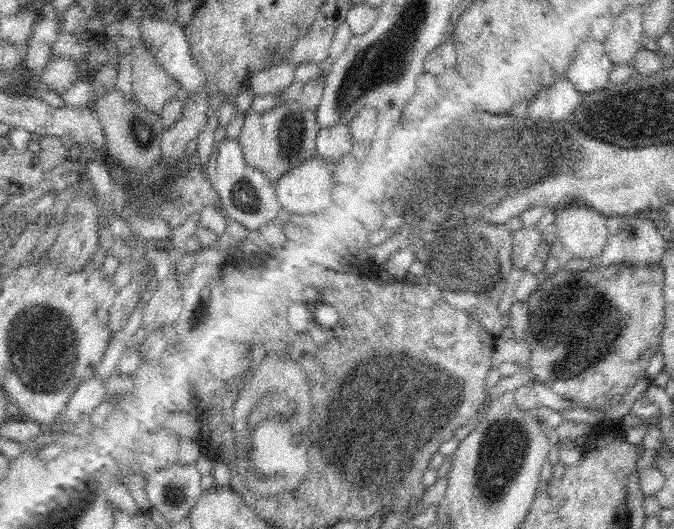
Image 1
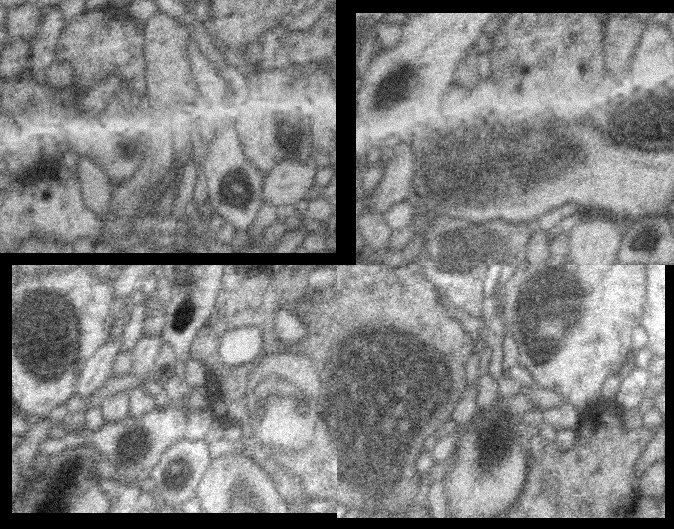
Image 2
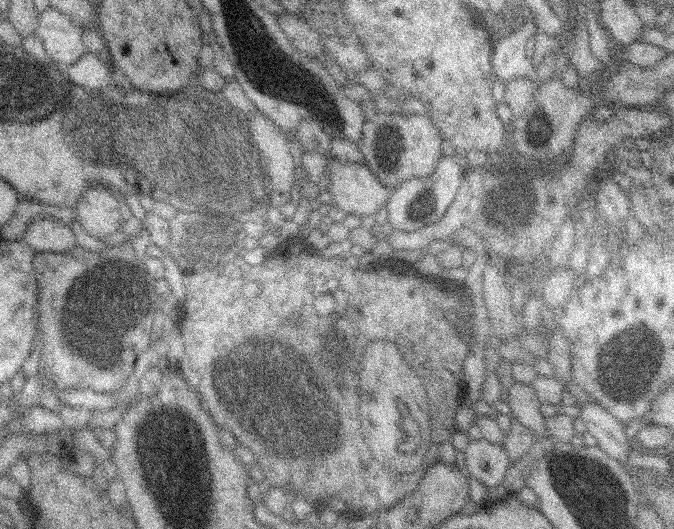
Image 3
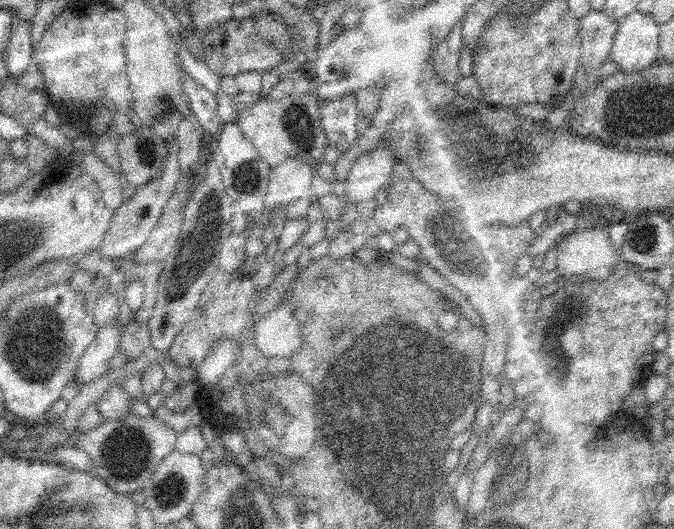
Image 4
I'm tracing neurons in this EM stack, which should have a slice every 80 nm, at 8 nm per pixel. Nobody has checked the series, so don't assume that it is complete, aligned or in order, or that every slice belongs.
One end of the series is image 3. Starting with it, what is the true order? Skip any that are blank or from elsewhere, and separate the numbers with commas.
3, 1, 2, 4

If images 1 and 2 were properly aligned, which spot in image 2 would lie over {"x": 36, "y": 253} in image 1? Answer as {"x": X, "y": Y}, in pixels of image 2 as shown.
{"x": 11, "y": 248}

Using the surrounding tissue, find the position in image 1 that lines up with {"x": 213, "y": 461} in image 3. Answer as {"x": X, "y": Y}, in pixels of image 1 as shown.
{"x": 468, "y": 451}

